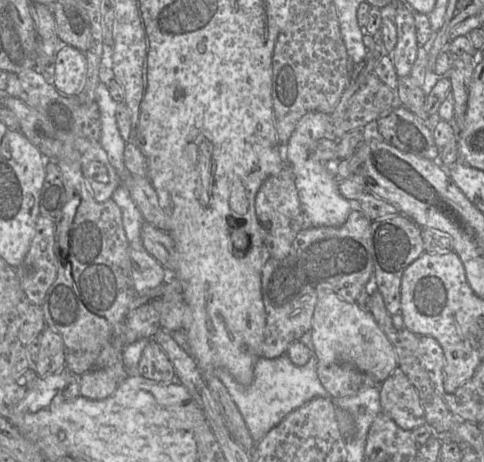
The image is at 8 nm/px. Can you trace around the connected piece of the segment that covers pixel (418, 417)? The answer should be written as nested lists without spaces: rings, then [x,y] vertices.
[[[400,368],[394,369],[379,390],[381,413],[393,419],[400,428],[412,431],[426,424],[418,392]]]

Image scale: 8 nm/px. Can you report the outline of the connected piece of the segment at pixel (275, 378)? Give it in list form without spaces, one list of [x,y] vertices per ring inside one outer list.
[[[313,351],[304,366],[294,365],[286,354],[274,359],[259,358],[254,366],[253,382],[247,387],[236,382],[224,369],[215,370],[214,374],[227,388],[245,420],[250,435],[257,443],[288,414],[313,398],[330,398],[318,378],[317,364],[318,359]]]

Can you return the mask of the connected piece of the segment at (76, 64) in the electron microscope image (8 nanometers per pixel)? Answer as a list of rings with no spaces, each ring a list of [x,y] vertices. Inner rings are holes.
[[[60,46],[54,59],[51,82],[63,95],[76,96],[83,89],[86,70],[84,52],[72,46]]]

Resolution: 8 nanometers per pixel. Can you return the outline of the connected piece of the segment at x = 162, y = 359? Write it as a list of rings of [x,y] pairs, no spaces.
[[[154,338],[149,339],[138,364],[139,375],[159,383],[176,381],[175,370]]]

